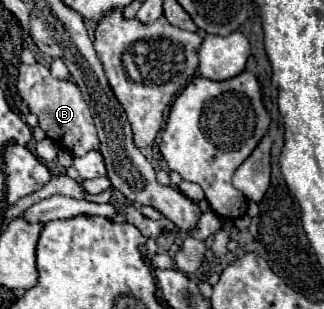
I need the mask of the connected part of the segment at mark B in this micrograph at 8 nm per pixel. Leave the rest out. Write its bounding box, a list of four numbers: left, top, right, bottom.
[17,63,99,157]

